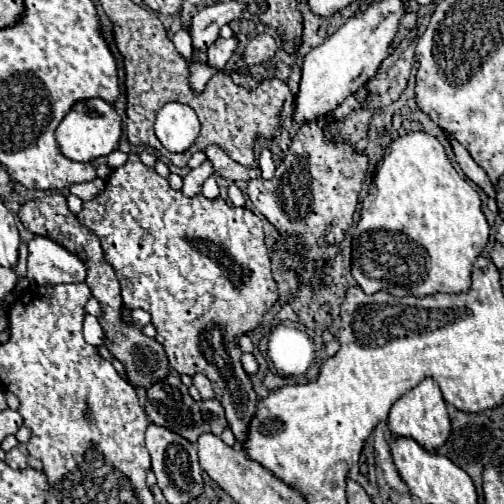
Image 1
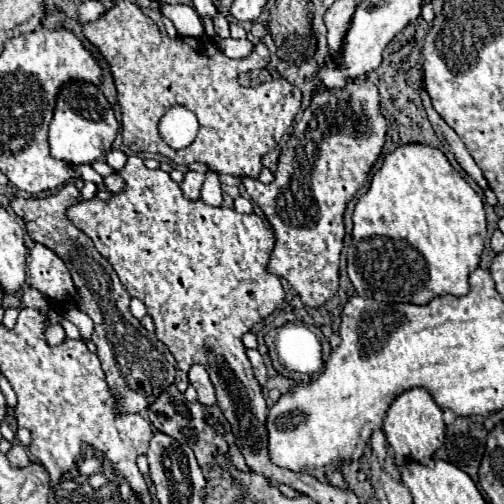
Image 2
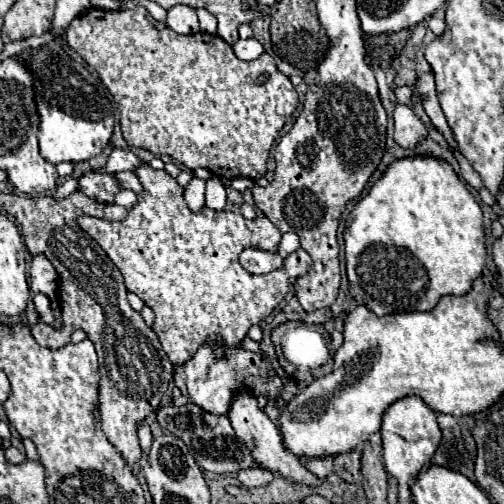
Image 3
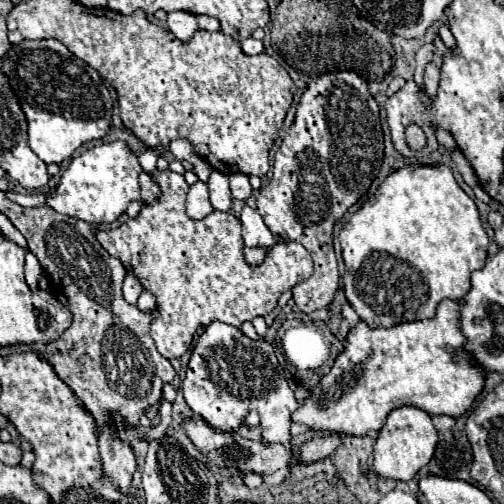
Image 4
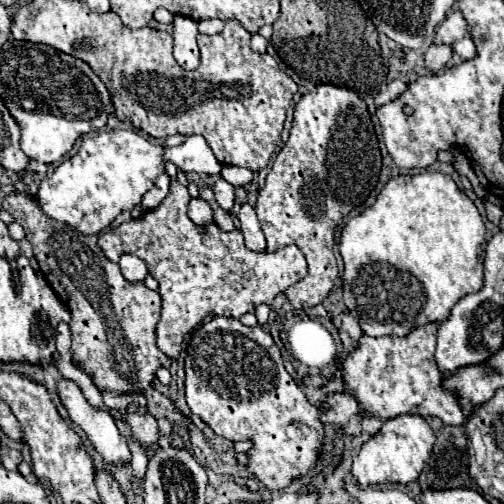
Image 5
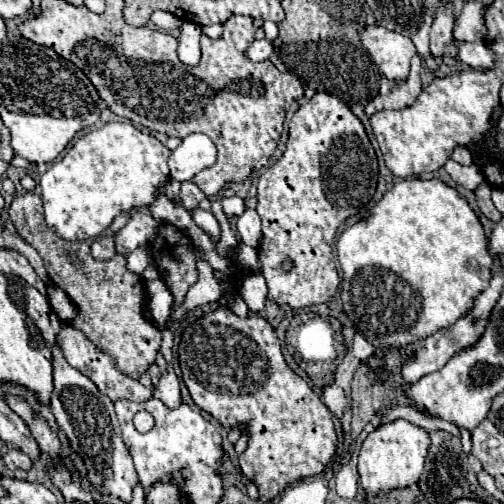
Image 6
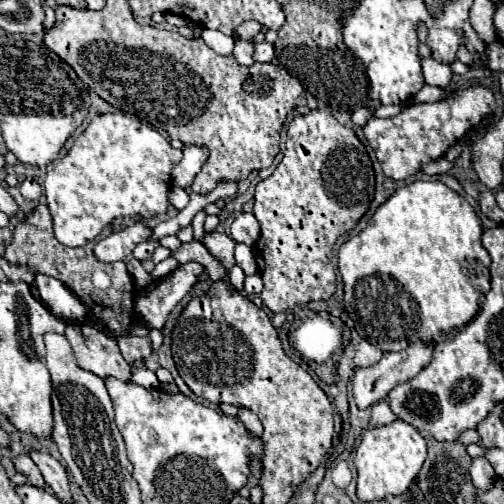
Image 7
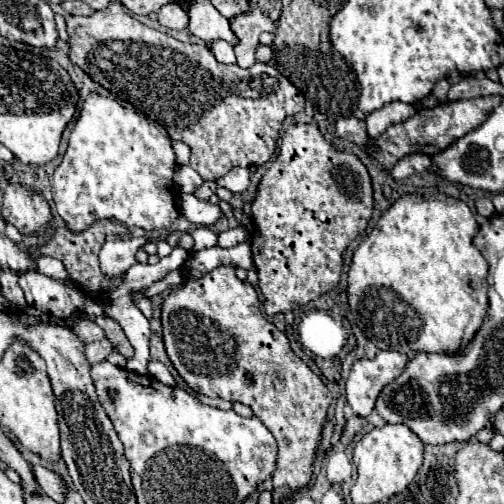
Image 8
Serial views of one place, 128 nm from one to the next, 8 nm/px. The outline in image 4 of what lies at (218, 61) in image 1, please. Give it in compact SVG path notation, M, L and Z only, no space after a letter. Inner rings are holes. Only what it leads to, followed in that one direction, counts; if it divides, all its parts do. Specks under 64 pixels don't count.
M246 38L242 42L242 52L248 54L248 56L256 56L256 54L262 54L264 48L262 48L262 40L254 40L254 38Z

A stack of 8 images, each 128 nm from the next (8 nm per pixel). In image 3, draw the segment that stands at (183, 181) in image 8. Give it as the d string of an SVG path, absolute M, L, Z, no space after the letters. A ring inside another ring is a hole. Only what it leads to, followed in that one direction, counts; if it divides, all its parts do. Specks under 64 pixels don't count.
M114 148L112 154L108 156L106 164L99 168L99 172L116 174L124 172L124 170L132 170L140 162L142 160L138 156L134 156L130 150L118 150L118 148Z

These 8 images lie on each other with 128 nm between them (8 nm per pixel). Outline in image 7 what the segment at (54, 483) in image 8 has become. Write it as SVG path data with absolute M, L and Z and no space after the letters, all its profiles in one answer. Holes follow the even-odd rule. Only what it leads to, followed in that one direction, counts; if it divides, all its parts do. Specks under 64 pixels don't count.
M24 454L24 456L16 456L16 458L12 458L12 462L14 462L16 472L20 472L20 474L24 474L24 476L28 478L28 484L38 486L38 488L44 488L44 486L46 486L40 470L38 470L36 464L30 460L30 456L26 456L26 454Z

